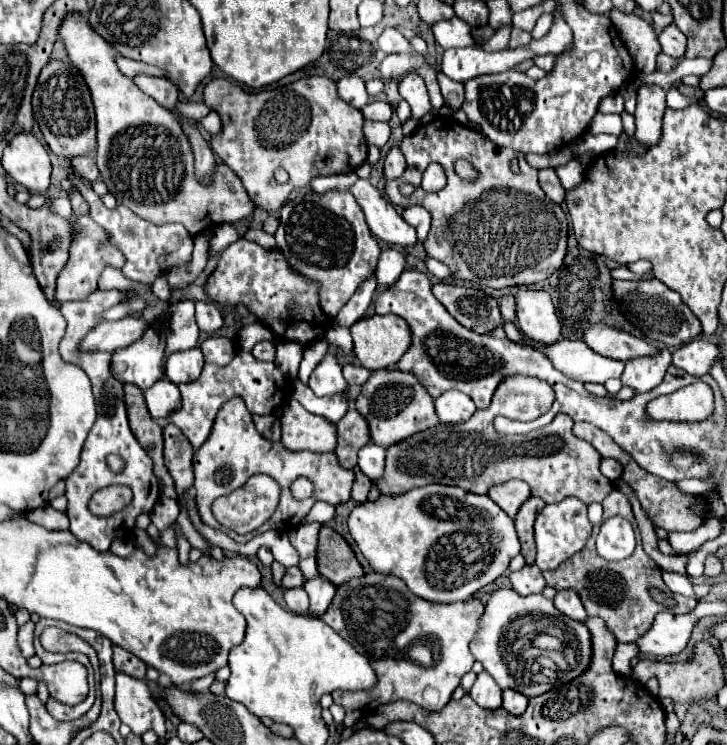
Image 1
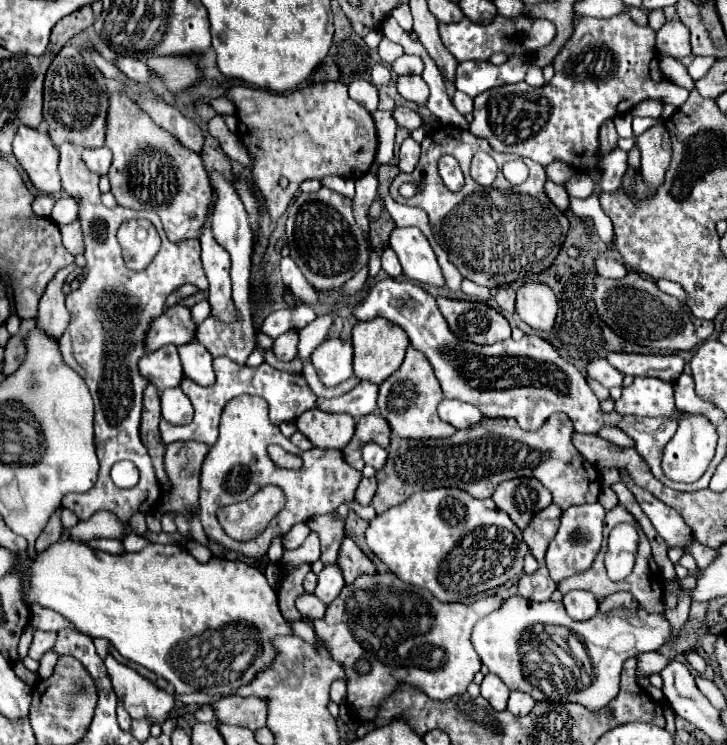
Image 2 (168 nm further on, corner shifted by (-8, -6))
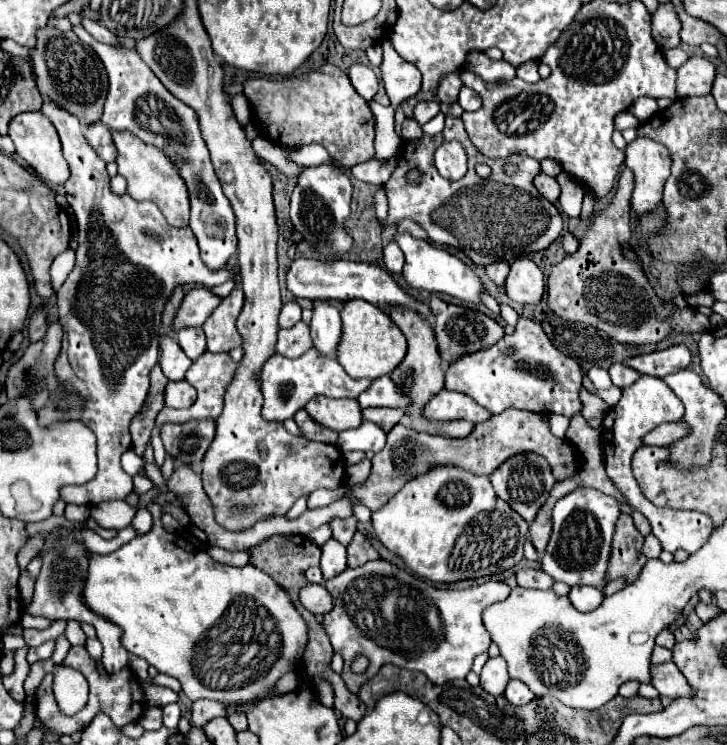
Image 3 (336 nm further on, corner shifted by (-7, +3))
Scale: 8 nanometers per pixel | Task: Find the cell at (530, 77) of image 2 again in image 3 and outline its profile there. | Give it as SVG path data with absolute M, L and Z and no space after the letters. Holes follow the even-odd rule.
M529 61L529 63L521 65L521 67L517 67L517 77L523 79L523 81L527 81L527 83L537 83L537 81L541 79L539 73L537 73L537 65L539 65L539 63Z

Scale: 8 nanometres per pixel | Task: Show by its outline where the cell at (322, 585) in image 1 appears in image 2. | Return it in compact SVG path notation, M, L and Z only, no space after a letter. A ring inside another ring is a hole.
M330 564L330 566L324 566L322 572L318 574L318 586L314 594L328 606L332 604L332 600L336 600L342 588L344 588L344 578L340 568L336 564Z

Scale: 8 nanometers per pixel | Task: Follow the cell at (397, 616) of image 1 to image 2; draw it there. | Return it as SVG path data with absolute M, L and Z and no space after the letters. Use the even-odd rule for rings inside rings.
M392 572L374 574L374 576L364 574L354 584L346 584L346 588L340 592L340 596L326 608L324 618L314 622L314 630L316 630L318 638L324 640L324 644L330 648L332 656L338 662L342 662L346 668L346 674L348 674L346 700L356 710L354 716L360 722L370 722L376 716L376 708L384 700L388 700L388 696L392 696L400 684L410 684L410 686L422 690L432 700L450 700L456 694L464 694L468 684L472 682L474 674L482 666L482 662L470 642L472 628L482 616L488 616L500 604L502 604L502 600L498 596L480 598L470 604L444 604L444 602L436 600L428 590L404 584ZM388 604L390 604L390 620L368 618L368 614L378 612L380 608L388 608ZM414 646L428 646L428 648L424 648L416 658L410 658L410 652ZM358 660L368 660L372 664L372 670L368 674L358 674L356 672Z

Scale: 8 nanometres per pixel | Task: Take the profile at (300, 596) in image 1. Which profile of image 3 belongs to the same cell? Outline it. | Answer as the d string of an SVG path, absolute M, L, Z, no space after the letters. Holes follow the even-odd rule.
M315 583L305 585L299 593L299 599L303 607L309 609L313 615L325 615L333 609L333 599L325 589L325 585L315 585Z

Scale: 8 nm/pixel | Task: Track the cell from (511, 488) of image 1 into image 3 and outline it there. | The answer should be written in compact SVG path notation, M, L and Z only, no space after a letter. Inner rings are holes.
M523 453L523 455L513 455L511 459L507 459L503 465L499 465L493 475L491 475L495 493L507 501L527 523L531 523L537 515L537 511L543 507L543 503L549 497L549 491L555 485L555 477L551 473L549 463L535 453Z

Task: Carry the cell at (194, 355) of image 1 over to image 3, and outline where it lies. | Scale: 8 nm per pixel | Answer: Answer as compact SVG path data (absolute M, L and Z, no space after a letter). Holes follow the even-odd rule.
M185 327L177 333L177 341L189 359L197 359L205 353L205 333L201 327Z

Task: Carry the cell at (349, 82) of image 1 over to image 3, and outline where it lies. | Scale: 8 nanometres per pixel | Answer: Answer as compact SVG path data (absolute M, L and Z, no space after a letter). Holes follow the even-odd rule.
M351 65L347 75L349 75L355 91L365 101L373 101L373 97L377 93L377 87L379 87L379 81L377 81L377 75L373 73L373 69L367 67L367 65Z

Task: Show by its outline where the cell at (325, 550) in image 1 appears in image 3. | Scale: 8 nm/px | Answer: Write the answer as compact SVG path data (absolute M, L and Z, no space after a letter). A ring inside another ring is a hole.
M359 531L355 533L351 545L347 547L347 553L349 553L349 561L347 561L349 567L359 567L359 565L363 565L363 563L367 563L371 559L379 559L379 553L365 539L365 535L361 535Z

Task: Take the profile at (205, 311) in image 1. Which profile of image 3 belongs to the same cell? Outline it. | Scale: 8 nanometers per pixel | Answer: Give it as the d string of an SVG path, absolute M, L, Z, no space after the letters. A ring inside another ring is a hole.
M73 25L73 31L81 41L93 47L93 51L101 57L107 75L109 75L109 93L105 101L105 113L101 121L111 131L131 131L135 137L143 139L153 147L161 147L161 151L171 157L181 179L185 181L189 203L191 203L191 223L201 257L211 269L221 269L229 257L237 253L237 237L235 237L235 215L231 203L221 191L219 179L213 171L207 145L201 137L197 115L191 107L173 97L163 83L155 77L155 73L141 61L137 51L127 47L113 47L93 39L81 25Z

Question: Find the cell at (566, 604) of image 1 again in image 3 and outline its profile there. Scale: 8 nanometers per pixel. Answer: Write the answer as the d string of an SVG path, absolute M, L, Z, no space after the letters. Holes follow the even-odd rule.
M571 587L569 599L577 611L593 611L595 607L601 605L603 593L597 587Z

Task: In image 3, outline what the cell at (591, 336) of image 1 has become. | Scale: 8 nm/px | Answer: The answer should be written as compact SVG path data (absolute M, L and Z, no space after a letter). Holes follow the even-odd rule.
M673 345L669 349L639 355L639 357L625 361L625 365L633 367L635 371L639 371L643 375L659 377L659 379L663 379L669 373L677 373L677 371L685 369L689 363L691 363L691 353L685 345Z

